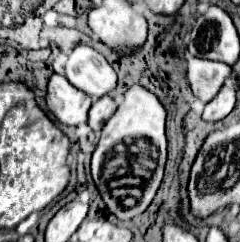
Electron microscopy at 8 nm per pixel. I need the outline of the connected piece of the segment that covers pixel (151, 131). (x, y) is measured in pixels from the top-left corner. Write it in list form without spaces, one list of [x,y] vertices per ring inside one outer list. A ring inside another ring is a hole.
[[[134,84],[134,86],[130,86],[130,88],[126,90],[122,104],[118,106],[118,110],[112,114],[112,118],[110,118],[110,120],[104,124],[104,128],[102,128],[100,142],[98,142],[98,146],[96,146],[94,154],[92,154],[92,178],[94,178],[94,182],[96,182],[98,190],[100,190],[100,196],[102,196],[104,202],[106,202],[108,210],[110,210],[116,218],[120,218],[120,220],[130,220],[130,218],[142,214],[142,212],[150,206],[150,202],[152,202],[152,198],[154,198],[154,194],[156,194],[156,190],[158,190],[158,186],[160,186],[160,182],[162,182],[164,164],[166,164],[164,122],[166,122],[166,110],[164,110],[164,106],[160,104],[160,100],[156,98],[156,94],[152,94],[150,90],[146,90],[146,88],[140,86],[140,84]],[[136,138],[144,138],[144,140],[148,140],[148,142],[152,142],[152,144],[156,146],[156,150],[158,150],[156,166],[154,166],[152,176],[146,178],[146,182],[140,186],[140,188],[142,188],[142,196],[136,198],[136,204],[134,204],[134,206],[122,206],[122,198],[114,198],[112,192],[110,192],[108,180],[106,180],[106,182],[102,180],[102,170],[104,170],[104,162],[106,162],[106,158],[108,158],[108,152],[110,152],[114,146],[118,146],[120,142],[126,142],[126,140],[136,140]]]

